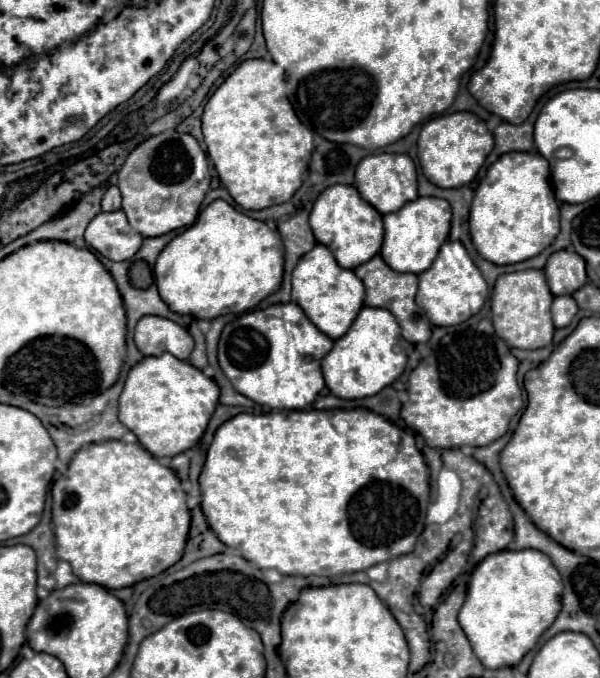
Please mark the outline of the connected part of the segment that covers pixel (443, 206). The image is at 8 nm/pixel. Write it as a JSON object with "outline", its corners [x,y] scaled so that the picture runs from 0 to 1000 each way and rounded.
{"outline":[[[695,292],[675,301],[668,310],[642,316],[638,327],[642,327],[642,354],[635,363],[638,383],[658,401],[702,404],[722,389],[735,360],[748,348],[752,304],[745,295],[735,295],[735,292]]]}

